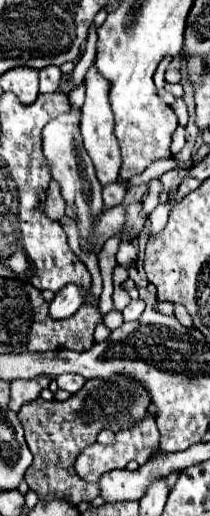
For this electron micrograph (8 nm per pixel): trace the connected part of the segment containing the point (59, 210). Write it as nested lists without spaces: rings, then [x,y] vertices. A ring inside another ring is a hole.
[[[51,181],[49,189],[47,189],[47,203],[45,203],[45,213],[49,219],[53,221],[61,221],[61,217],[65,215],[65,201],[61,199],[61,191],[57,187],[57,183]]]

